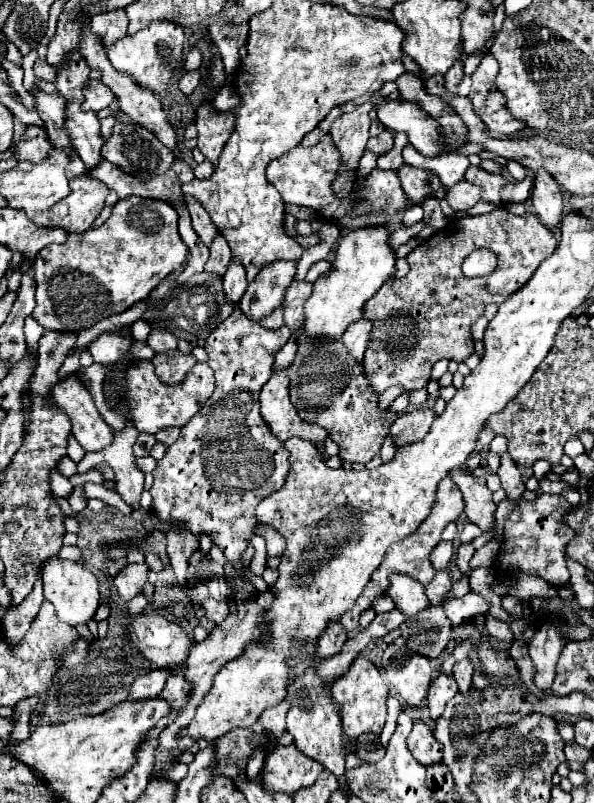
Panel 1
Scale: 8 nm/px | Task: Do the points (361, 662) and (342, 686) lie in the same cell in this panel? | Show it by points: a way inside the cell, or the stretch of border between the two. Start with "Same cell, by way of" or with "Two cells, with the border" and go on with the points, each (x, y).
Same cell, by way of (350, 676)

